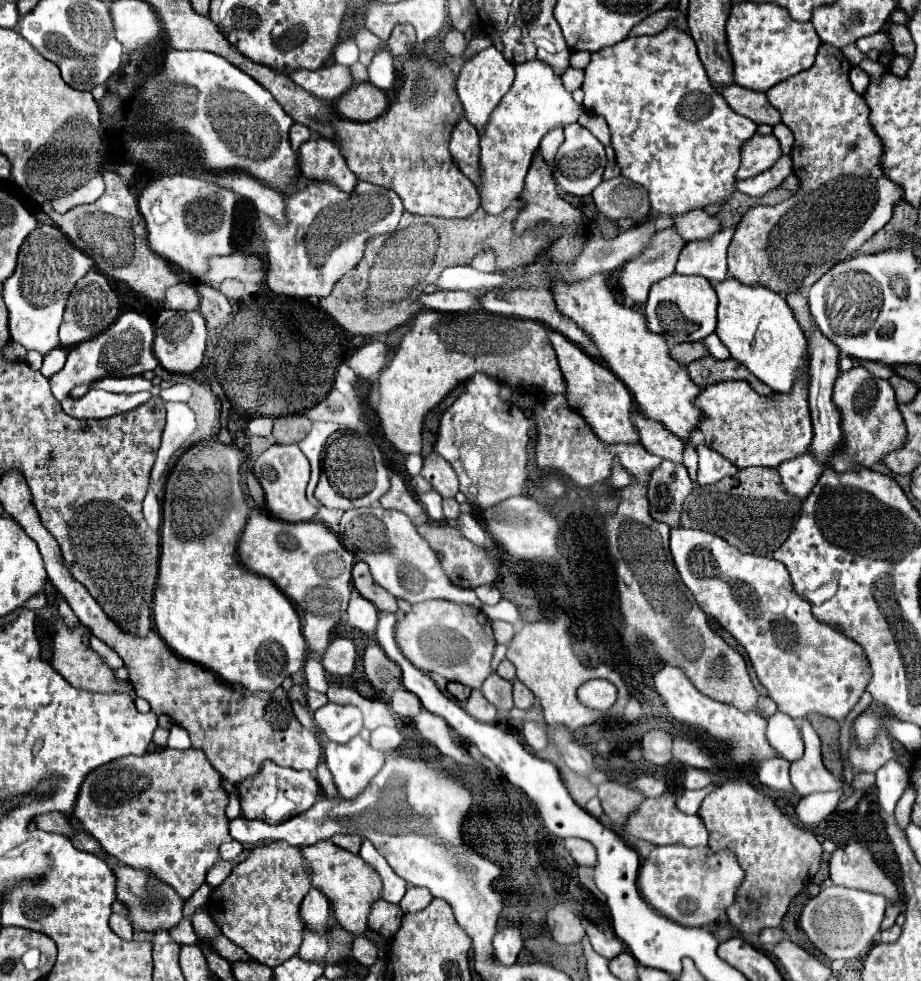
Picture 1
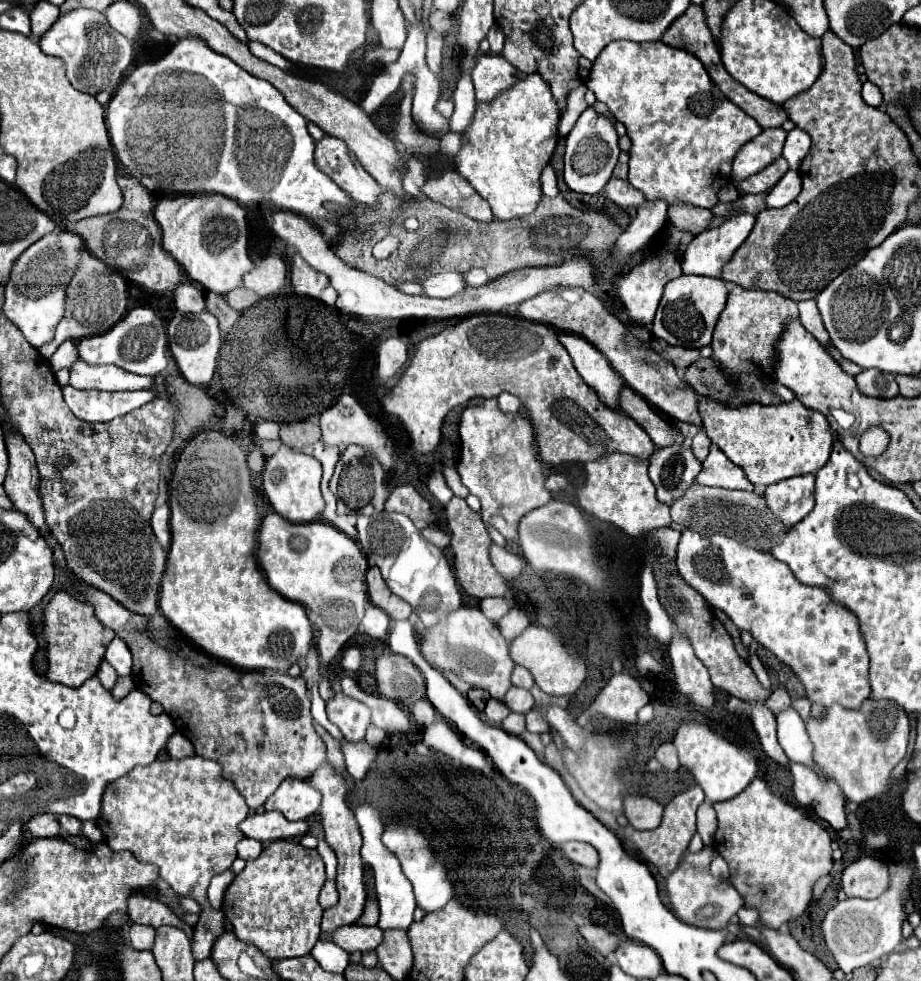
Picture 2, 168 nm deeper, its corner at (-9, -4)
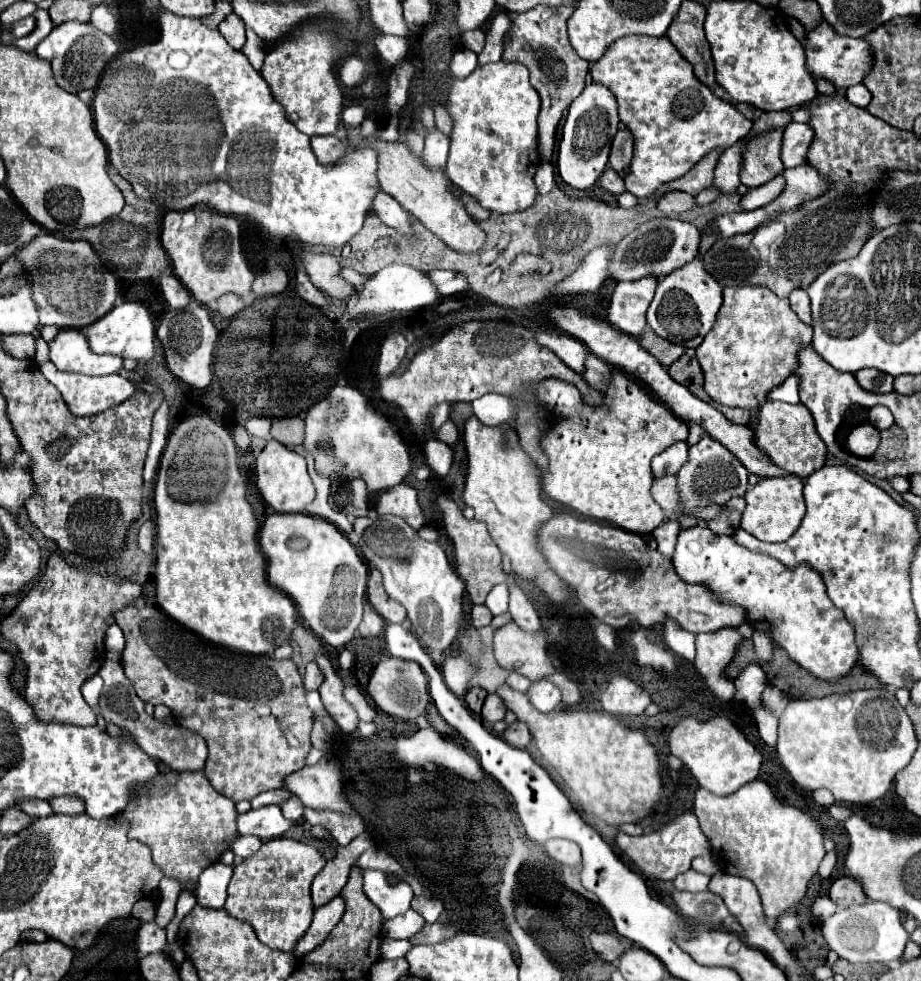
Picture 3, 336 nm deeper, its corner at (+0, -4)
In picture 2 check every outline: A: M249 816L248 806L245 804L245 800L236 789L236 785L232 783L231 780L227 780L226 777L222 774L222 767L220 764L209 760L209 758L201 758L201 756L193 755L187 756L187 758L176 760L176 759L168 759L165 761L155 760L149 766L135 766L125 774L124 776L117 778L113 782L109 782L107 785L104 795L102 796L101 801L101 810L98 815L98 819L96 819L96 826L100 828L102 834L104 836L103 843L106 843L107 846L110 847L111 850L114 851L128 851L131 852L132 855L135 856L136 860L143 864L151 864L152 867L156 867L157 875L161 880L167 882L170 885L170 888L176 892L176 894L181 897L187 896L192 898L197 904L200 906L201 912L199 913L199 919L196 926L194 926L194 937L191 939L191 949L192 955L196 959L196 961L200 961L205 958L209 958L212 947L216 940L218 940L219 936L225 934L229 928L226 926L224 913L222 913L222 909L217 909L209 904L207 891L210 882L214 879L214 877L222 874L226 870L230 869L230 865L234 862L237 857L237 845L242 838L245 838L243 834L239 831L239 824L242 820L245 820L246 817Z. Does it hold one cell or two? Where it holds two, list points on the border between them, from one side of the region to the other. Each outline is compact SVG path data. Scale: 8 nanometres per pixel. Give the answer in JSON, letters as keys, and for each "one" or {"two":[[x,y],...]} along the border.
{"A":"one"}

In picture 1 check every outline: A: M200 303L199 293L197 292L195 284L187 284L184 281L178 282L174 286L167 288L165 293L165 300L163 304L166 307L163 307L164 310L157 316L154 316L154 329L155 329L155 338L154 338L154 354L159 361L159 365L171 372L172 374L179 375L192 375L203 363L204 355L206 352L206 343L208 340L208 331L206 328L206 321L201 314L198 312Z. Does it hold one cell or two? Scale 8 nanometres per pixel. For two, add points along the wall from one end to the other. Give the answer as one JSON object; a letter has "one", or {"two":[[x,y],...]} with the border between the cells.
{"A":{"two":[[165,307],[175,310],[197,311]]}}

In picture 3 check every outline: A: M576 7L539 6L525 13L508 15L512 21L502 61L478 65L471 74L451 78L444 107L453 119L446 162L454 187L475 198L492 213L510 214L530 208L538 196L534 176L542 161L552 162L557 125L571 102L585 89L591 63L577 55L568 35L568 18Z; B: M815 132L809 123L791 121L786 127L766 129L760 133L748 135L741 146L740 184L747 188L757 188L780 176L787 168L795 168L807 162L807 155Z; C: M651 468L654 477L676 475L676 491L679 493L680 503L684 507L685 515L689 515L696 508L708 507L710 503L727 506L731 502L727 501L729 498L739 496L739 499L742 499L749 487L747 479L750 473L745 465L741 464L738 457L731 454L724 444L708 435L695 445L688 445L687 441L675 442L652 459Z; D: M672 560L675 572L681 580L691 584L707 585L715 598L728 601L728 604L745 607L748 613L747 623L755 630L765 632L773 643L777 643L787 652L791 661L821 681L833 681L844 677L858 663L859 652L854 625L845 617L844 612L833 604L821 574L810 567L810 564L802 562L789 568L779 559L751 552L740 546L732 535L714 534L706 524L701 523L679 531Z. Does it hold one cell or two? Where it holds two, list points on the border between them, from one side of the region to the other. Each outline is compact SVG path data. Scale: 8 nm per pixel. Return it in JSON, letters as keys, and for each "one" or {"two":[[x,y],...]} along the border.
{"A":{"two":[[502,61],[518,61],[528,69],[530,85],[540,100],[537,151],[541,161]]},"B":{"two":[[784,127],[780,155],[782,164],[786,168]]},"C":{"two":[[689,445],[687,458],[676,472],[676,475]]},"D":"one"}

